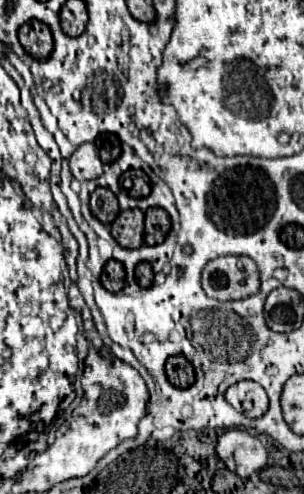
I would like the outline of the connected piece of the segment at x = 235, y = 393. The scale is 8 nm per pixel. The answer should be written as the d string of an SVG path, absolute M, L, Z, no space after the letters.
M242 380L230 386L224 394L226 402L248 418L260 418L268 410L266 390L252 380Z

